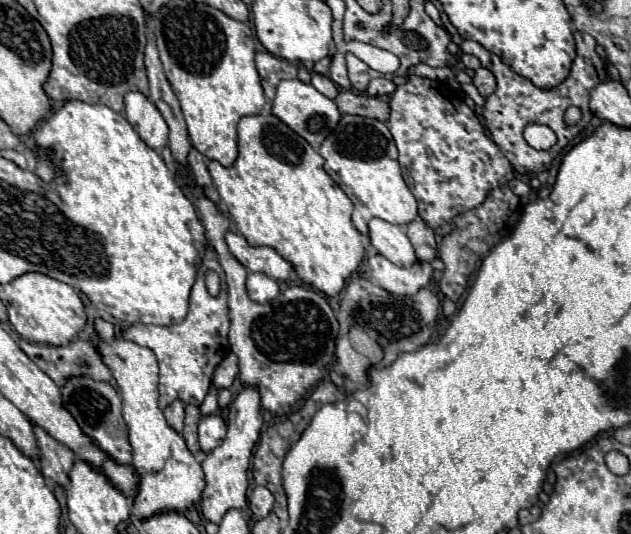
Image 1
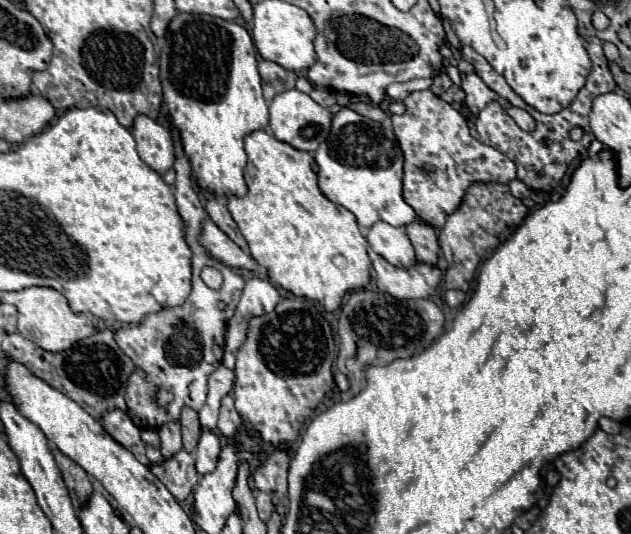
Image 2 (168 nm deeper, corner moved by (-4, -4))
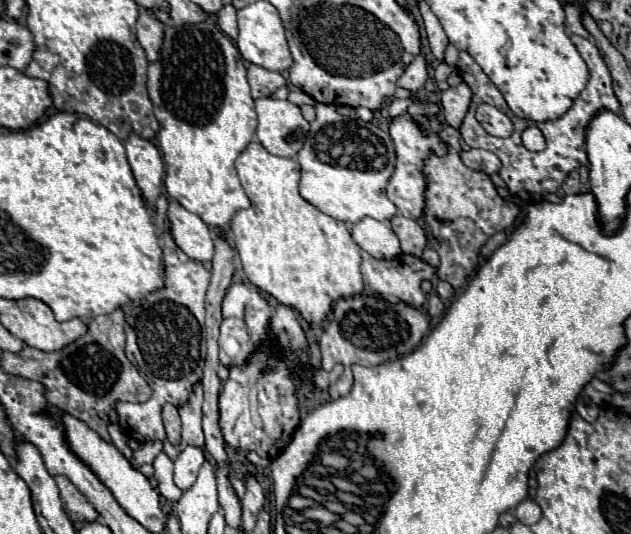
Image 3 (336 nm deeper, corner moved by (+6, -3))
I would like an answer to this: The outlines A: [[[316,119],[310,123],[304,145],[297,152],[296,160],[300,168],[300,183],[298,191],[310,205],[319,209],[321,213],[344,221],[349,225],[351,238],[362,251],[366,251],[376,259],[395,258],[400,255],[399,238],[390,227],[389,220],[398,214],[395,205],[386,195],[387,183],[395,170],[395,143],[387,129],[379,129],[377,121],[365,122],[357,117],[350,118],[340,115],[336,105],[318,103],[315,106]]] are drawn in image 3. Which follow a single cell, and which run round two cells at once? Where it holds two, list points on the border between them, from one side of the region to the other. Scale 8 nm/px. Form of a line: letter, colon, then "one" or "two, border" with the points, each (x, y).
A: two, border (388, 222), (371, 216), (365, 216), (349, 225)

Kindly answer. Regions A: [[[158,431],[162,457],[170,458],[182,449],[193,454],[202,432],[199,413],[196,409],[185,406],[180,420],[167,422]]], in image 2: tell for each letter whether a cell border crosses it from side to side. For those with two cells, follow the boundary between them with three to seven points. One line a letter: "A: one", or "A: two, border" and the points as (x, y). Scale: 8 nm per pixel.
A: two, border (178, 420), (181, 428), (181, 444), (183, 448)

